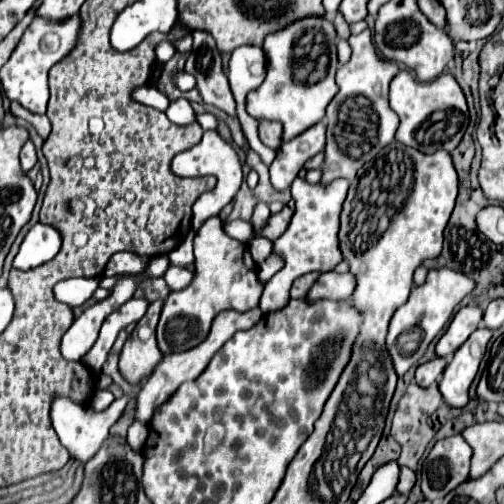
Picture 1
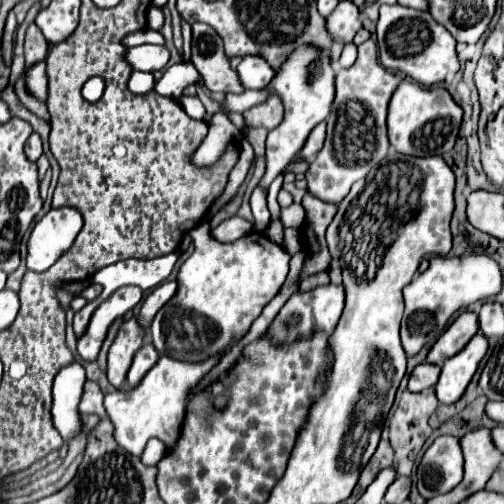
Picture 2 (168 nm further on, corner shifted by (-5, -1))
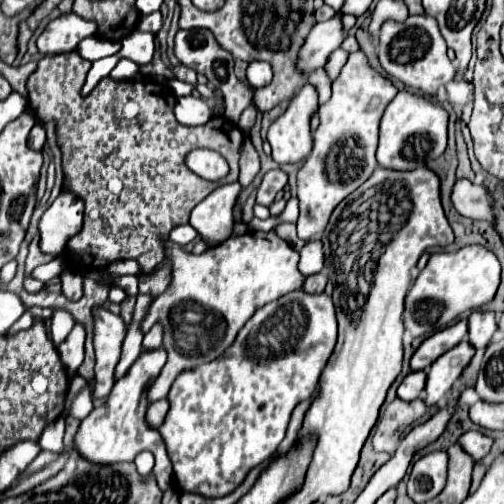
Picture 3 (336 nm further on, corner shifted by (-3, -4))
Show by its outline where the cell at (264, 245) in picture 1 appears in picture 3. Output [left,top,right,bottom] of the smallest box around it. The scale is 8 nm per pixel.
[246,62,272,88]

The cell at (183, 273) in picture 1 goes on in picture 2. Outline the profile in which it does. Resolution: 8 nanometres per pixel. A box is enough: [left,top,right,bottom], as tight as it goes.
[136,281,176,331]

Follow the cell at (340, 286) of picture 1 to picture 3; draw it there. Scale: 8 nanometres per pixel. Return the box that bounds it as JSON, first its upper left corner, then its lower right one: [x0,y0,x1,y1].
[158,290,338,498]

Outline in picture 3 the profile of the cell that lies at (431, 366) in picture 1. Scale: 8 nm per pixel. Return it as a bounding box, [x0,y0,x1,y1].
[398,372,426,402]

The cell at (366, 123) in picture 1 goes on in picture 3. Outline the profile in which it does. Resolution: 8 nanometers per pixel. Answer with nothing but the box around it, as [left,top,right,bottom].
[298,50,396,240]

